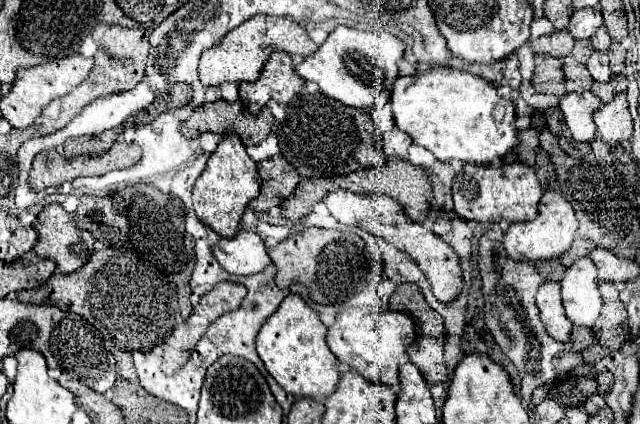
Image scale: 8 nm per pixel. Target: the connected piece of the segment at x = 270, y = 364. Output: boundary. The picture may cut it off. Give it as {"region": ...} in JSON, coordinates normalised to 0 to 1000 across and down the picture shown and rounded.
{"region":[[[466,693],[441,708],[434,731],[409,764],[400,792],[400,825],[425,892],[456,934],[509,939],[528,906],[531,849],[509,816],[509,769]]]}

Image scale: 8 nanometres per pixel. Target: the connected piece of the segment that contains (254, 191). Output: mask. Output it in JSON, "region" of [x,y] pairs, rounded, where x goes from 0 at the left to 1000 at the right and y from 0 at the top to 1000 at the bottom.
{"region":[[[356,316],[344,330],[319,406],[306,425],[300,443],[300,476],[309,514],[322,533],[328,533],[338,552],[350,561],[363,561],[372,547],[381,491],[394,467],[403,462],[403,453],[406,453],[406,415],[400,401],[400,382],[388,373],[372,316]]]}

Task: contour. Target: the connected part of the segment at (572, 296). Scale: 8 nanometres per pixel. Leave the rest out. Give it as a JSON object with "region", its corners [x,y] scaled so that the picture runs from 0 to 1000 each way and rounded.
{"region":[[[919,604],[903,608],[878,656],[878,717],[884,745],[906,769],[925,769],[938,745],[938,684],[931,627]]]}

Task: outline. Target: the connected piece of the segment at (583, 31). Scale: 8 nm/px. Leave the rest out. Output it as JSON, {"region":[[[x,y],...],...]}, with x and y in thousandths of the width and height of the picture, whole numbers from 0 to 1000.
{"region":[[[906,19],[897,24],[891,57],[888,57],[888,75],[897,90],[922,90],[934,61],[941,61],[941,28],[931,19]]]}

